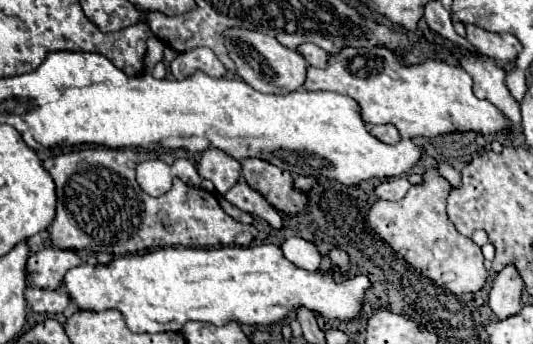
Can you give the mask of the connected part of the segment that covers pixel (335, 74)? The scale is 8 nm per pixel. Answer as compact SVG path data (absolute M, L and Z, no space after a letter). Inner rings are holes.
M342 49L336 55L330 55L330 65L326 69L308 67L308 77L304 83L308 91L334 91L340 95L354 97L362 105L362 121L370 125L392 123L406 137L438 137L450 135L456 131L474 131L480 135L492 133L512 133L512 121L490 101L478 99L472 91L472 77L462 67L446 65L444 61L432 61L408 53L406 57L394 57L388 49Z

